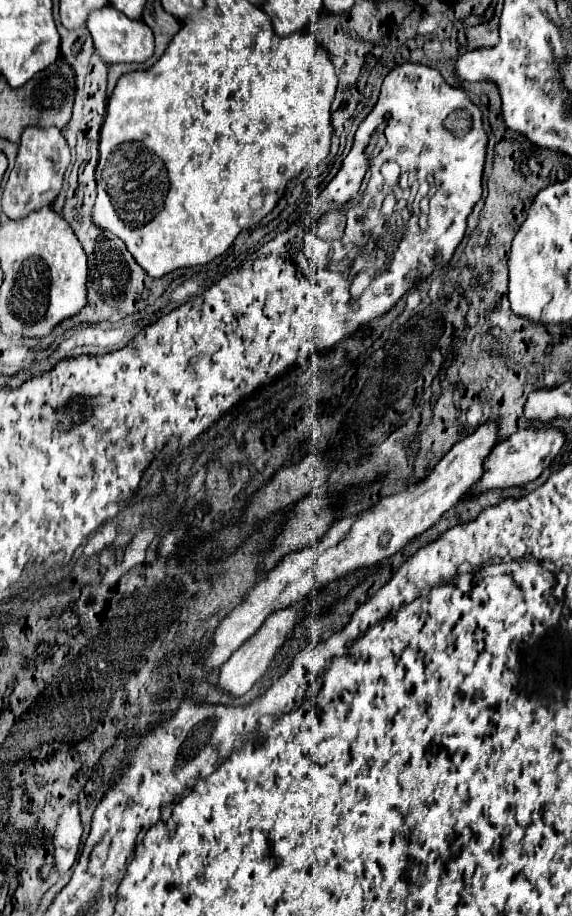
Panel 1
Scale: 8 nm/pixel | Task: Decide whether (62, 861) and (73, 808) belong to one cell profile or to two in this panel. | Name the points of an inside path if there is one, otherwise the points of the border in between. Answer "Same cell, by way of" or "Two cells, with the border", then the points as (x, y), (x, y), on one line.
Same cell, by way of (71, 853)

